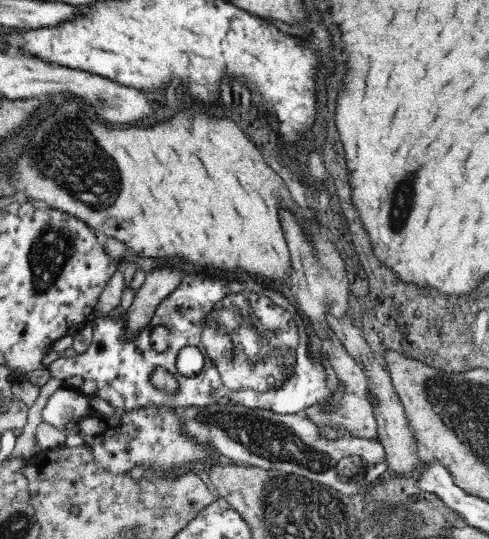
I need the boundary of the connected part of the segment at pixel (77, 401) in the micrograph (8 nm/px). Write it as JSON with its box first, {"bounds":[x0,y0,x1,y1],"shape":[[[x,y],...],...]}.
{"bounds":[43,386,90,428],"shape":[[[61,386],[48,398],[43,411],[43,420],[52,426],[63,428],[76,418],[90,411],[90,400],[86,394],[75,388]]]}

